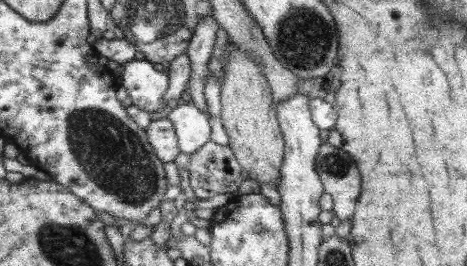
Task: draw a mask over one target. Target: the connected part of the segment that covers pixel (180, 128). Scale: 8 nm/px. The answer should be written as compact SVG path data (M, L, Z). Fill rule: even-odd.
M192 103L176 105L167 118L175 127L179 152L191 155L209 141L208 114L200 112Z

